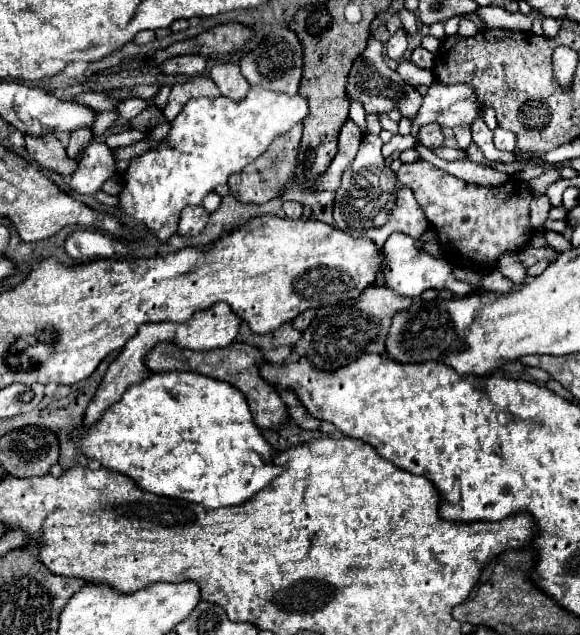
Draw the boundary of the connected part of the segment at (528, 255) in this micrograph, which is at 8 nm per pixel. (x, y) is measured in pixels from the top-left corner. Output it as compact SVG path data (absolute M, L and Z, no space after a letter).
M528 246L528 248L524 248L524 250L520 250L518 252L518 258L520 258L520 262L526 266L526 268L530 268L534 262L538 262L538 260L552 260L552 258L556 258L556 256L560 256L558 252L554 252L550 246L548 248L534 248L534 246Z

